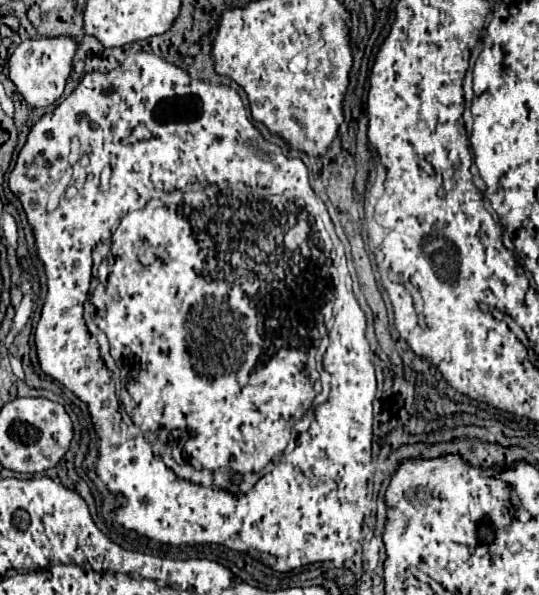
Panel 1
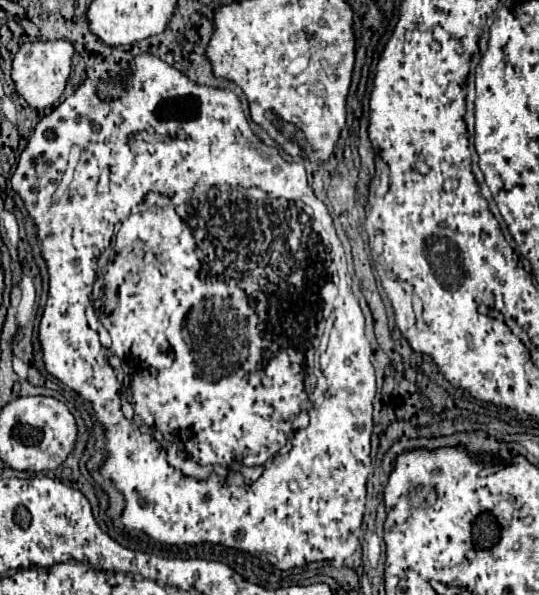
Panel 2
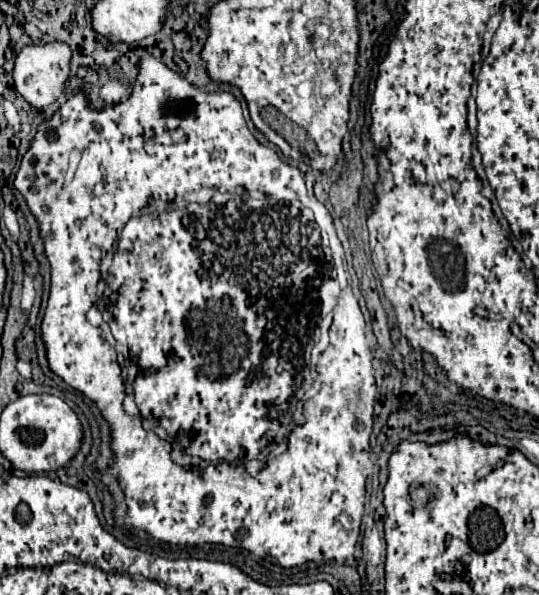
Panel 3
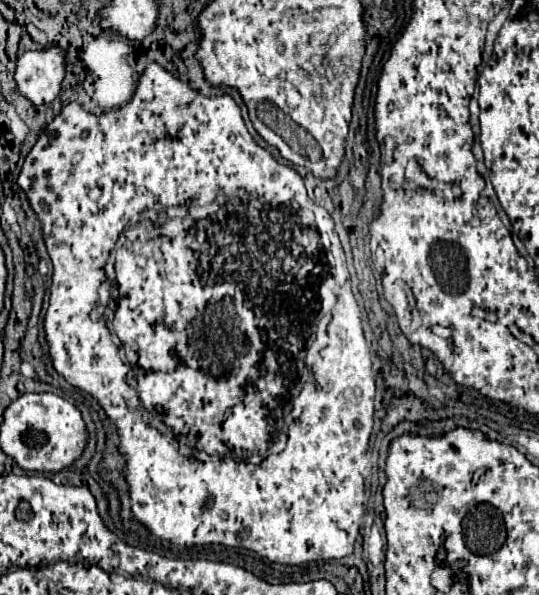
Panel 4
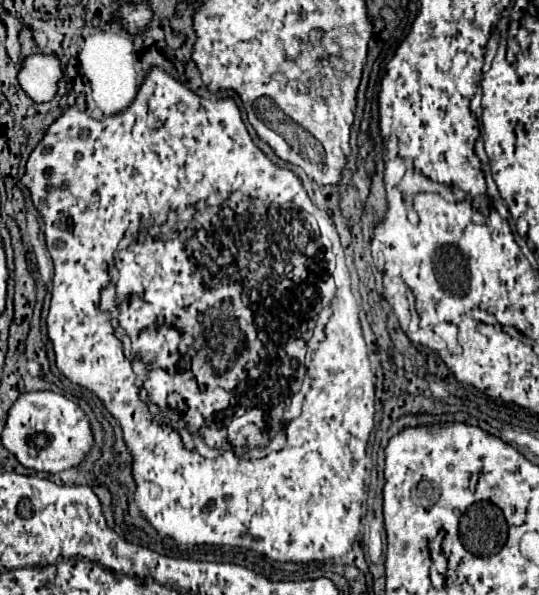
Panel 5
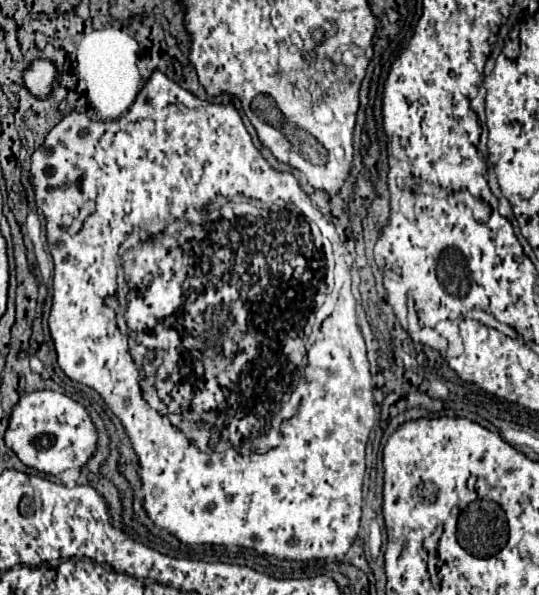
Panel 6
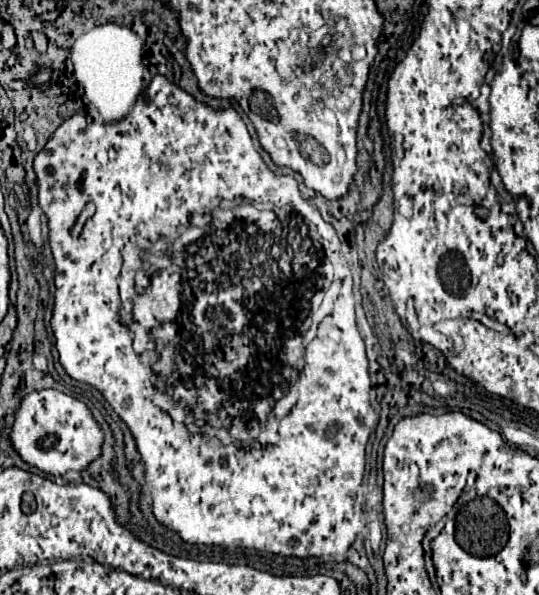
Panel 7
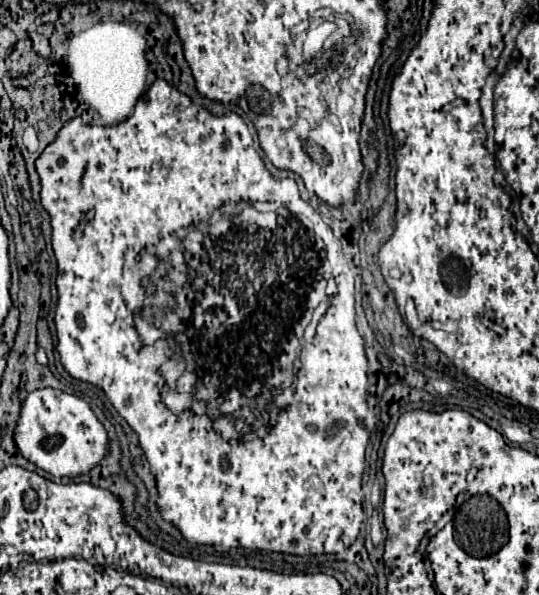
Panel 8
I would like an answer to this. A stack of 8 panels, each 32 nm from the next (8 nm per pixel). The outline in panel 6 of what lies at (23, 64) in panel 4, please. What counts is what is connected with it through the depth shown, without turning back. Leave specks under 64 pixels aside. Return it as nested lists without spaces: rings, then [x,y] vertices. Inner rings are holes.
[[[34,60],[30,68],[24,72],[24,86],[38,98],[46,98],[52,90],[52,80],[56,76],[56,68],[48,60]]]

